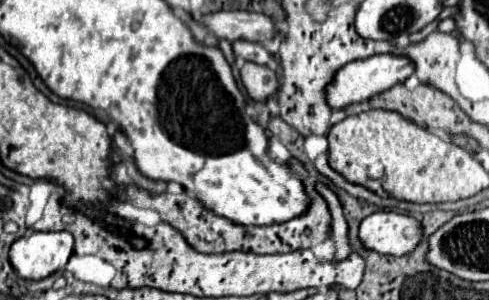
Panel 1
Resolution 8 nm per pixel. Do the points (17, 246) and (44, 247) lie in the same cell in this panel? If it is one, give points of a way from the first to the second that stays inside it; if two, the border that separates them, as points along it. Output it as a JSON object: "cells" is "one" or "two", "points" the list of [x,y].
{"cells":"one","points":[[33,251]]}

